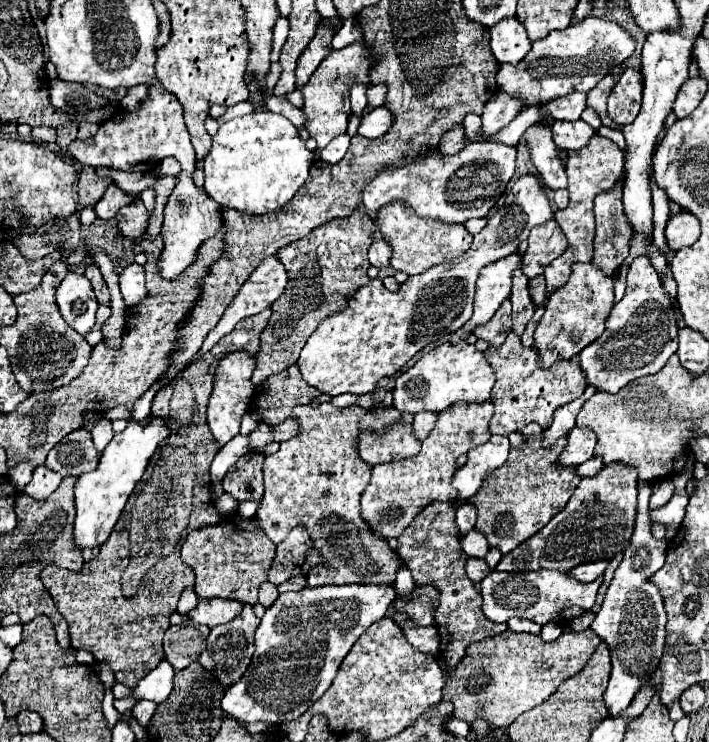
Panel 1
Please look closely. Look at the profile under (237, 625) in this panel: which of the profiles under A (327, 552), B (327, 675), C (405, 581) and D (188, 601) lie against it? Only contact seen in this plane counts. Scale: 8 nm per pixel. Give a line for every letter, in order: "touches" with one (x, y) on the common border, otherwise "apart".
A: apart
B: touches (250, 658)
C: apart
D: apart

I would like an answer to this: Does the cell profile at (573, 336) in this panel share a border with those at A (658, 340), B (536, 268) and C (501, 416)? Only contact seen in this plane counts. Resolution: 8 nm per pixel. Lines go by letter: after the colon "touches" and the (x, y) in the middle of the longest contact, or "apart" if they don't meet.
A: touches (601, 333)
B: apart
C: touches (551, 365)

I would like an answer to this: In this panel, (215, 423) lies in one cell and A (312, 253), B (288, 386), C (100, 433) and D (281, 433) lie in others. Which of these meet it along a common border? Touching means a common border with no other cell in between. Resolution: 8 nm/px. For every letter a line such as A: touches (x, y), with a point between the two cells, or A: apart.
A: touches (253, 371)
B: touches (251, 397)
C: apart
D: apart

